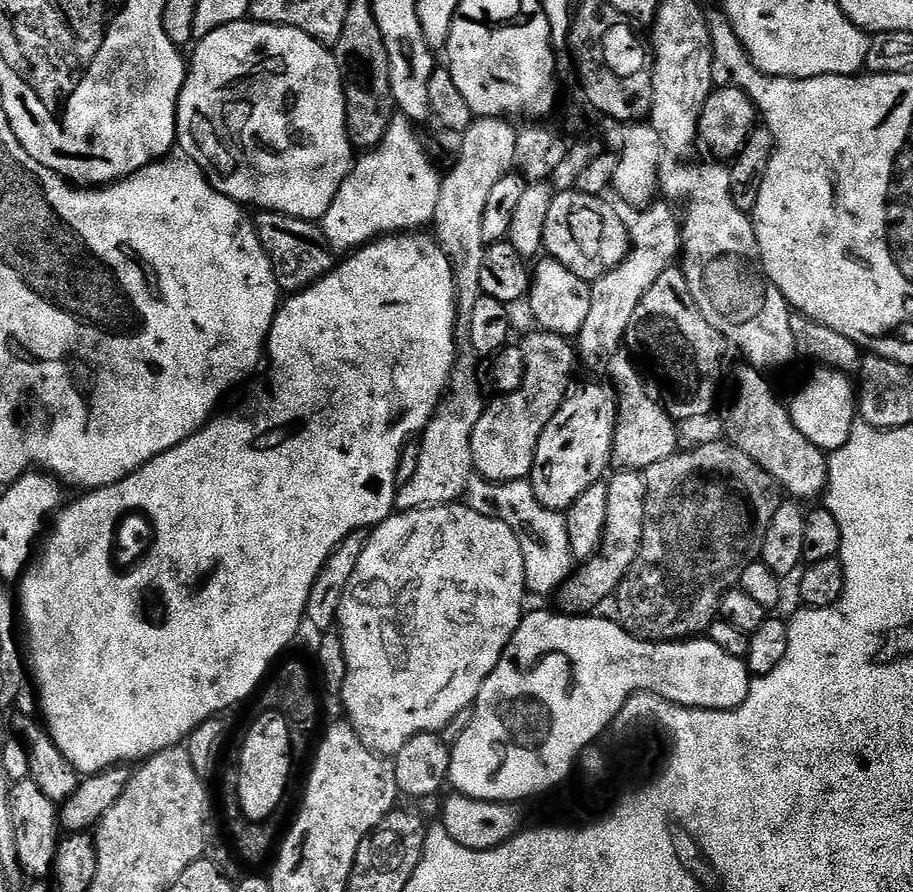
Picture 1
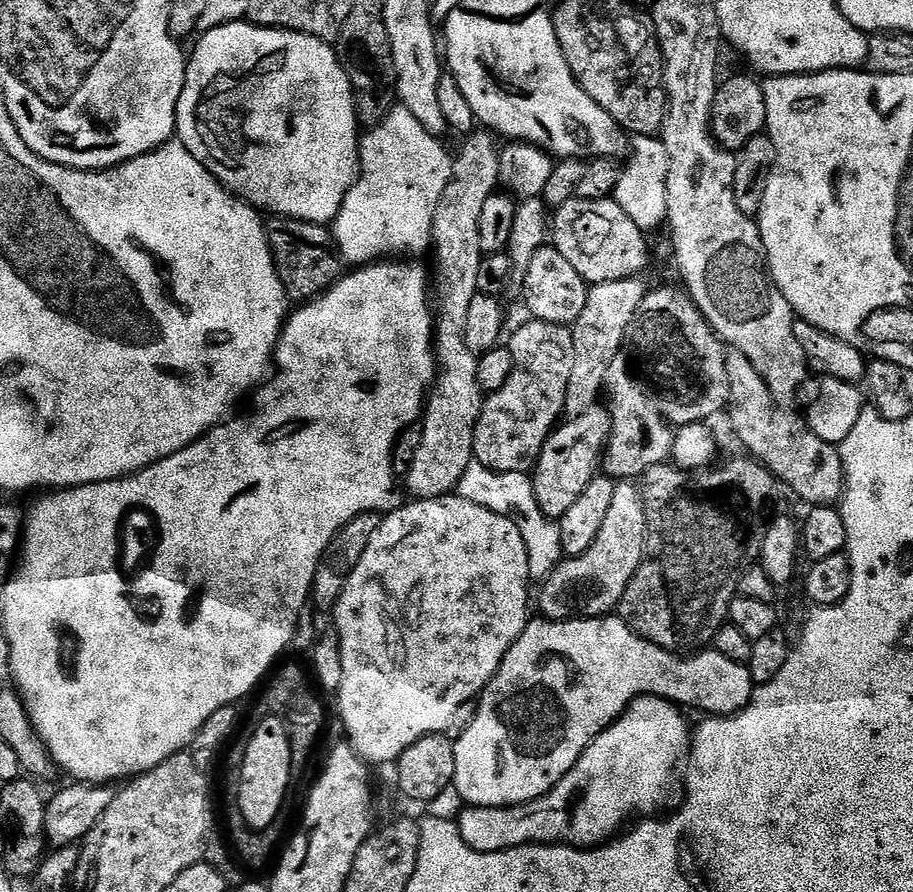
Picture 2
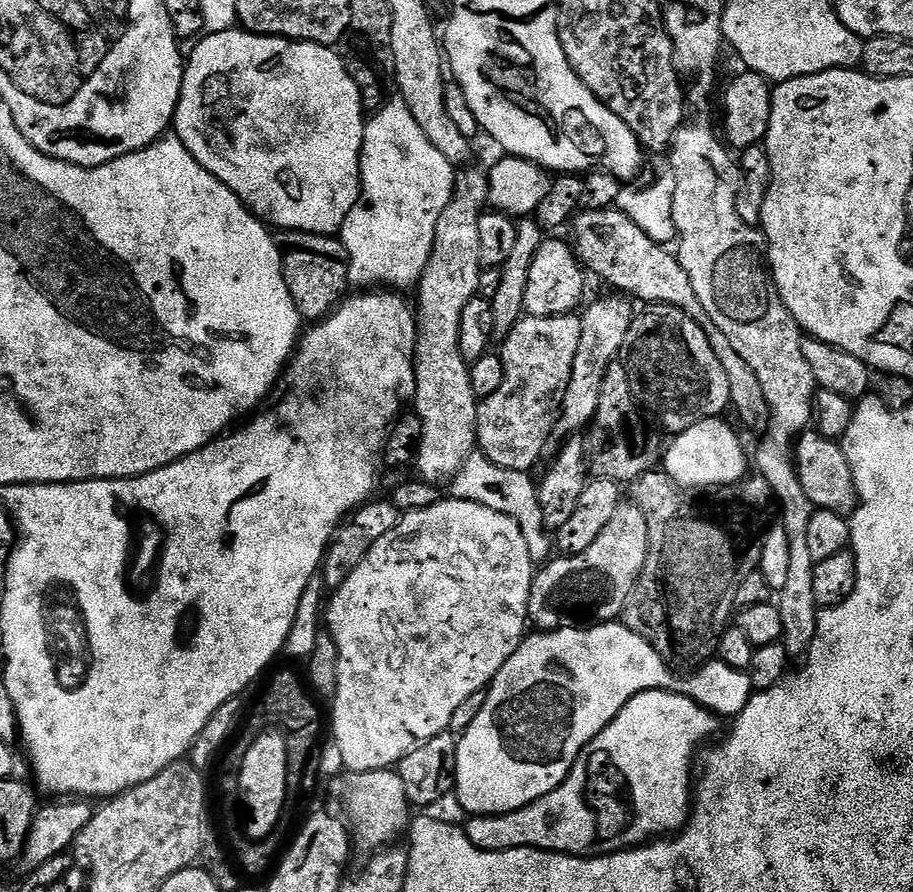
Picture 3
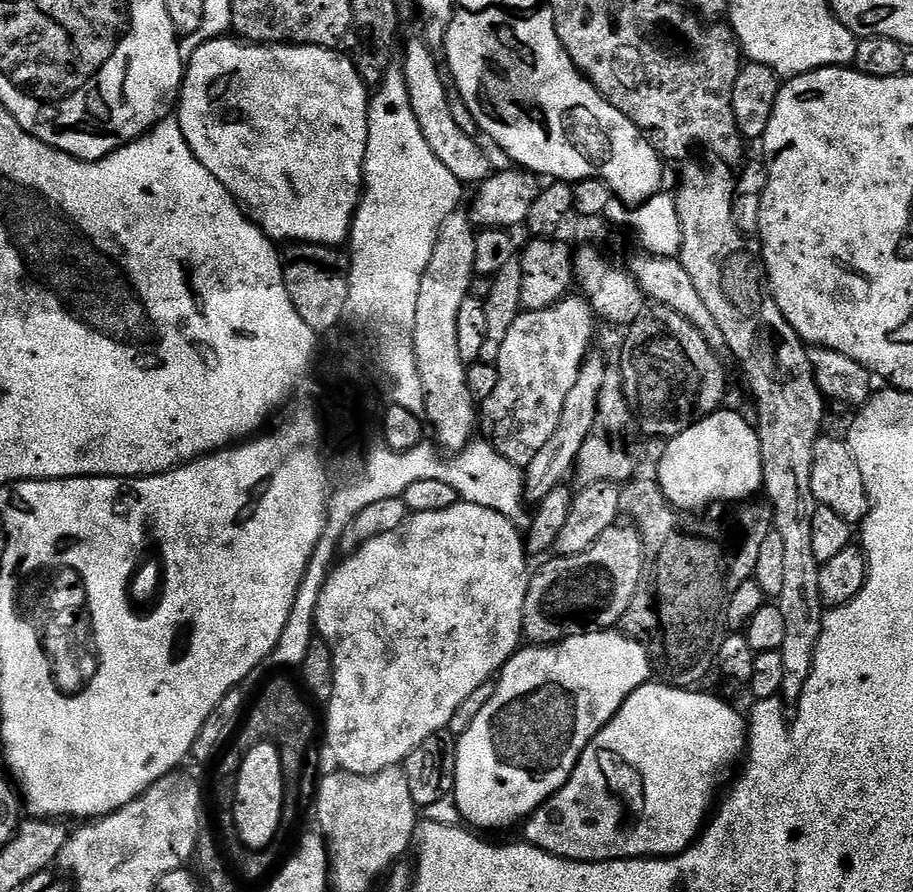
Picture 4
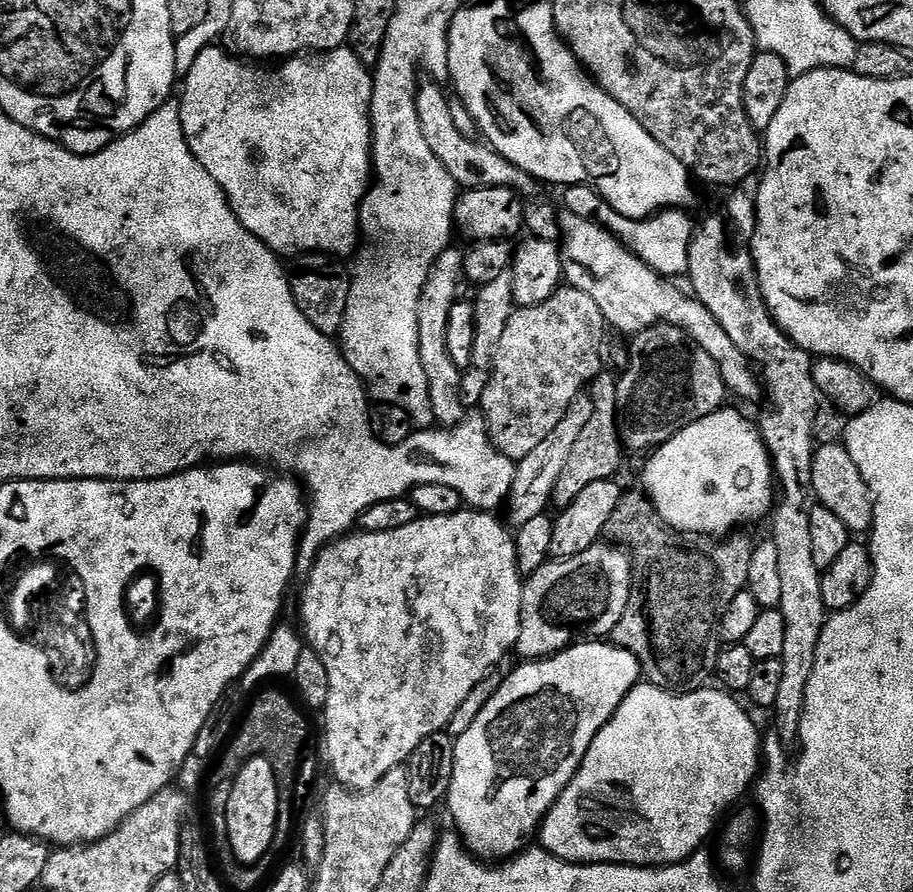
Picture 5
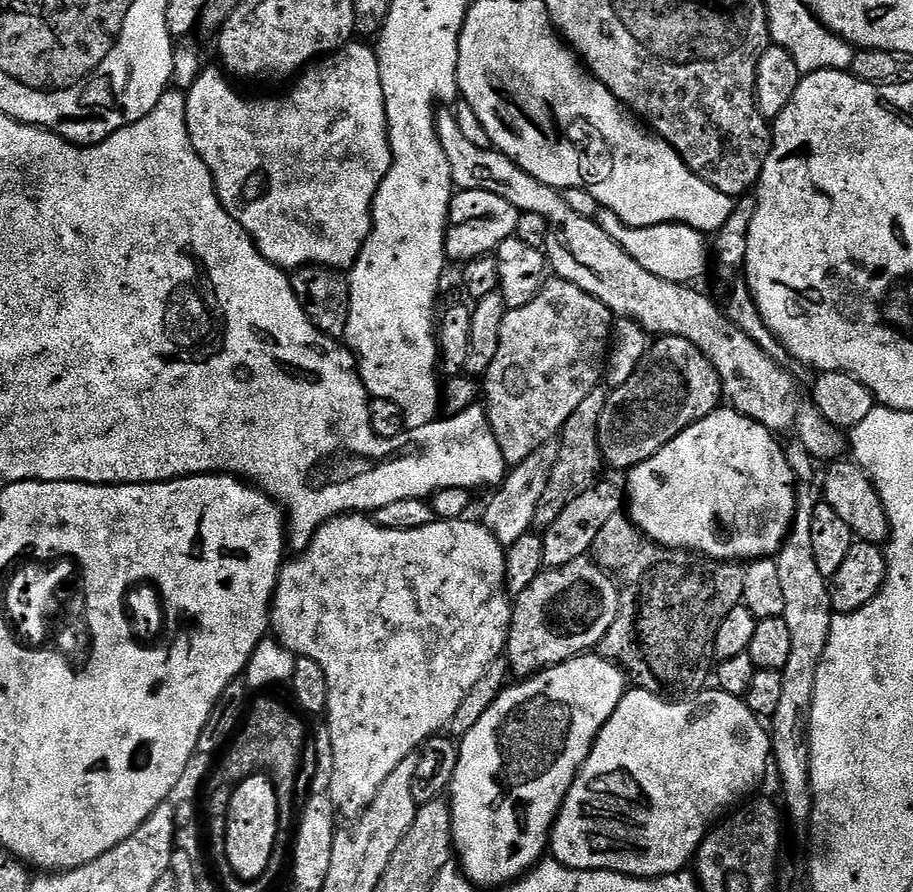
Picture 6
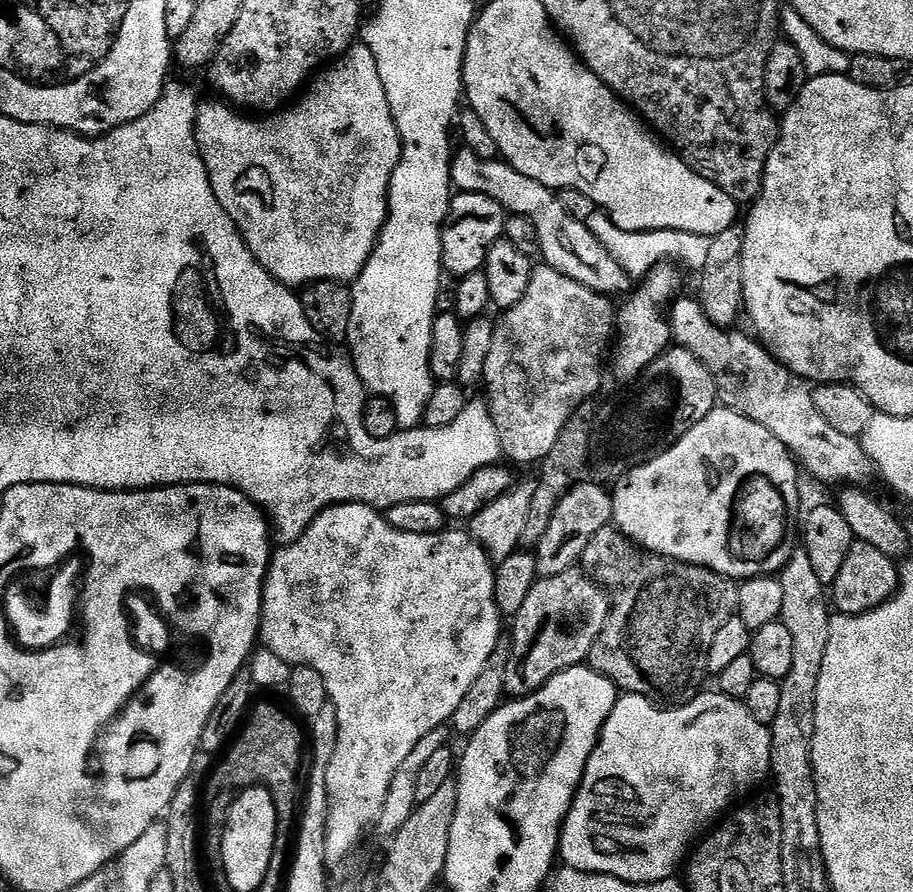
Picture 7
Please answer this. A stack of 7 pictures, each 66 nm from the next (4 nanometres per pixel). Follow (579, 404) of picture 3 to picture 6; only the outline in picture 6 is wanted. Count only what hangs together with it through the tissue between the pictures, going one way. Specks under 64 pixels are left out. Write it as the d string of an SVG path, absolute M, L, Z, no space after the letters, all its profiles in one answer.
M556 440L546 442L534 454L530 454L526 462L515 465L491 493L492 501L482 516L482 522L505 549L518 542L518 538L522 538L527 532L533 531L534 514L538 510L538 502L546 485L550 483L550 470L554 470L554 462L558 462L559 453L560 445Z

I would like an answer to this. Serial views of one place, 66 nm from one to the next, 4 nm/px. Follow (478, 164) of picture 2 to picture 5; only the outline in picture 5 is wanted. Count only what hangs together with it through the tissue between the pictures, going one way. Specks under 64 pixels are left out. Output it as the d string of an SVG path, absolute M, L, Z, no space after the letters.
M455 246L445 248L428 275L418 312L422 370L426 370L426 382L430 386L430 402L436 415L436 424L440 426L459 424L466 415L466 405L460 398L462 369L454 364L454 358L450 358L450 350L446 346L446 326L450 323L450 312L461 295L460 284L465 283L464 255L465 253Z

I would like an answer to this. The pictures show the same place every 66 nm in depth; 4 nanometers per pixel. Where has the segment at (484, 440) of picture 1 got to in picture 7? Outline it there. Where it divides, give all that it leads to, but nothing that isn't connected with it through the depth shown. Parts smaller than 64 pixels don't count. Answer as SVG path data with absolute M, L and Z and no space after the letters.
M547 266L532 269L530 286L522 294L522 302L505 308L495 321L494 343L490 358L486 358L483 387L488 387L486 399L498 430L500 447L505 457L518 464L539 465L554 450L562 426L570 422L578 406L589 403L600 388L600 379L606 376L606 357L614 340L617 309L607 295L595 292L590 286L568 278Z

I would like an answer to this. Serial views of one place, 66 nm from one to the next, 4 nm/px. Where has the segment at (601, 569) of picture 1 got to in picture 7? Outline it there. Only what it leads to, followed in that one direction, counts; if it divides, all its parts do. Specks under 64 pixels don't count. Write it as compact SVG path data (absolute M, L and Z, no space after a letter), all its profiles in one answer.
M579 567L567 568L562 574L541 576L522 610L511 621L505 693L512 698L528 696L558 673L583 665L606 626L609 607L608 593Z

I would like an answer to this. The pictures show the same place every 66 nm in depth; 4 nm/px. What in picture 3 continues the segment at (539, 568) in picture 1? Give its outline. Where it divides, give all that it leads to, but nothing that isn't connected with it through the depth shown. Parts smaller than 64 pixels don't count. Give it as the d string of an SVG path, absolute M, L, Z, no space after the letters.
M474 454L462 466L460 473L452 477L450 487L451 495L457 500L478 502L482 506L490 506L490 510L498 510L498 514L514 518L522 530L522 538L526 538L533 565L540 566L549 559L548 551L553 551L554 544L550 539L549 529L544 527L542 506L538 502L538 488L532 478L529 473L506 470L490 462L490 458L483 454Z

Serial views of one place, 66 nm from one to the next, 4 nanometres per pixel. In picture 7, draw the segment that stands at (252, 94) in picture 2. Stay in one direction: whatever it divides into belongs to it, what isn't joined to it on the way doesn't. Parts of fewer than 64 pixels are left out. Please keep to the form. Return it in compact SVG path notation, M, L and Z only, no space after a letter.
M363 42L353 43L343 56L335 57L331 61L330 67L332 69L325 76L317 75L311 81L311 84L313 83L312 89L310 89L310 84L307 91L295 103L288 106L293 106L293 108L285 107L283 110L273 111L271 114L265 115L268 116L265 120L251 120L248 117L251 115L241 114L235 107L229 106L220 98L208 100L205 104L203 101L196 109L196 145L222 210L226 210L226 214L234 222L234 226L242 234L246 246L254 254L256 261L278 283L286 284L293 290L319 280L355 282L360 277L370 254L376 248L380 232L388 220L388 187L390 186L390 178L400 161L401 138L392 117L390 102L386 98L386 90L382 86L382 77L378 75L378 62L374 62L374 54L370 54L367 44Z

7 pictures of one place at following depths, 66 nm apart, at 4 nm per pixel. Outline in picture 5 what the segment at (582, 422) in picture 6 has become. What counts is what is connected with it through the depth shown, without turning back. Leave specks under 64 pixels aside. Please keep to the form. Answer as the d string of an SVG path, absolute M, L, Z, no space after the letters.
M605 370L592 381L590 385L590 395L594 402L594 414L590 414L590 422L582 429L582 434L578 437L578 442L574 442L570 458L566 461L566 466L562 470L561 477L558 478L558 486L554 486L551 507L556 510L563 510L590 486L590 482L602 482L613 479L616 471L624 464L626 449L623 440L620 439L620 422L618 419L618 409L616 406L616 385L617 377Z

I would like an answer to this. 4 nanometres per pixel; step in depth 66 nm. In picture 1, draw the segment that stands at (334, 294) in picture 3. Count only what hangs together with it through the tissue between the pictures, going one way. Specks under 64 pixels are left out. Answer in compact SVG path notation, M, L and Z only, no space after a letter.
M267 210L255 217L256 232L260 235L262 246L272 263L274 278L278 282L281 293L291 294L303 292L305 288L320 281L334 267L334 249L324 237L323 227L317 226L311 220L299 220L281 212Z

